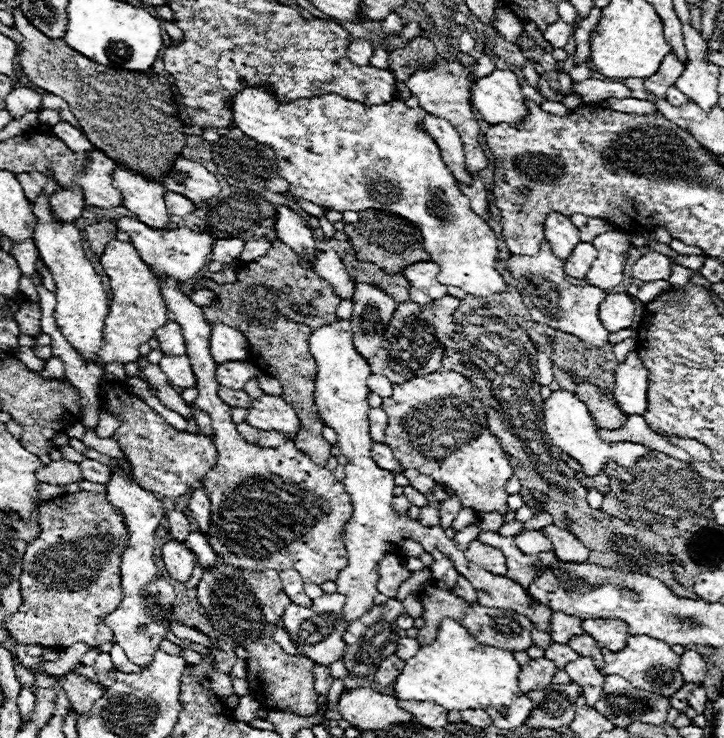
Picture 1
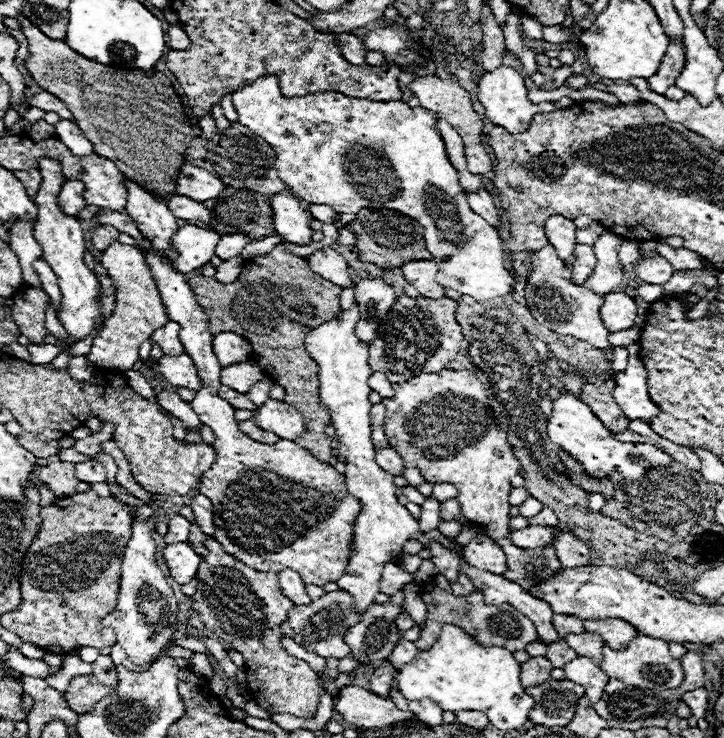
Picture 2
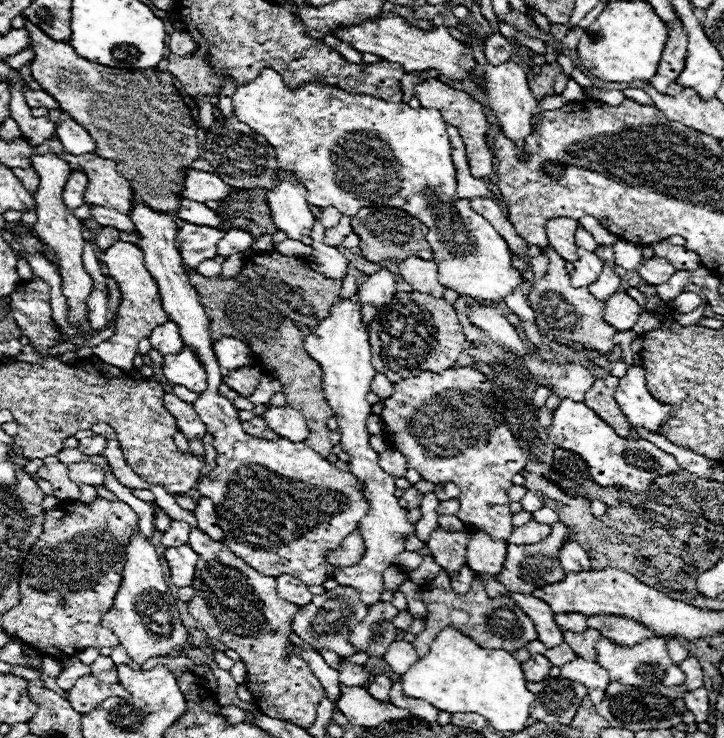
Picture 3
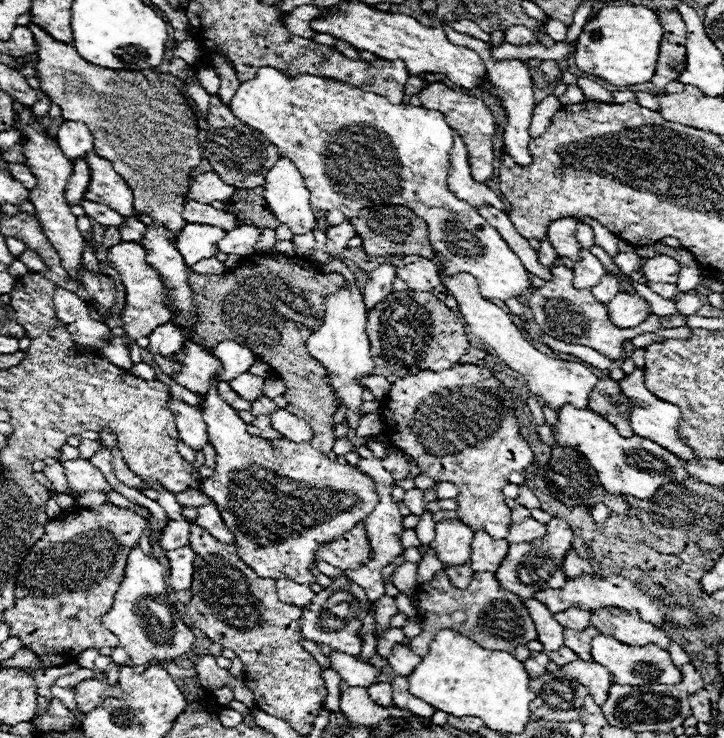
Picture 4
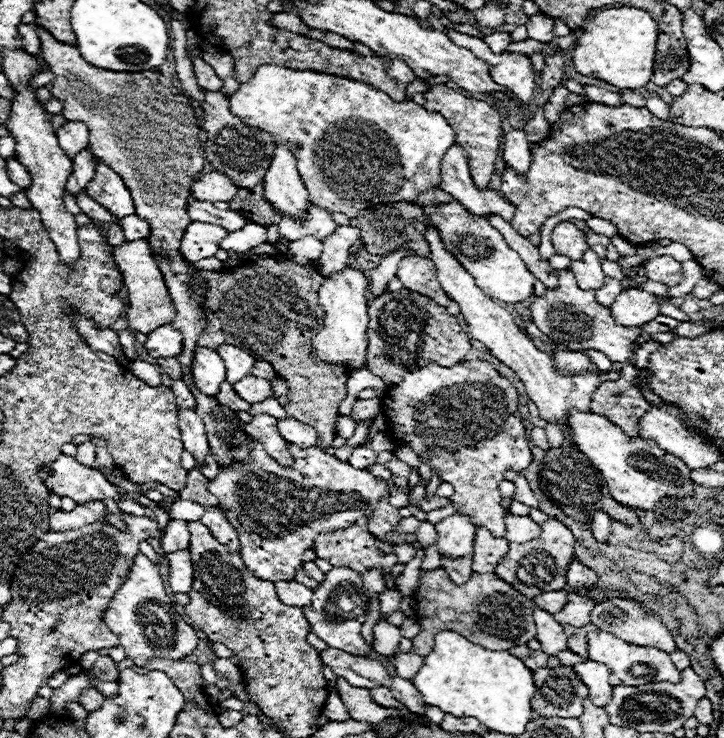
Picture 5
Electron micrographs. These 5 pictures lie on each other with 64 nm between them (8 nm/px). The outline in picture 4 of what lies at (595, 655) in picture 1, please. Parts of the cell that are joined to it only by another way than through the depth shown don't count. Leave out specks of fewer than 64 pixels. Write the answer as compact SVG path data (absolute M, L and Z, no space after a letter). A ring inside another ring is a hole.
M588 626L588 628L584 628L582 632L576 632L576 630L570 630L570 628L566 628L564 630L564 636L566 636L566 646L570 648L570 650L574 650L576 654L578 654L578 658L582 658L582 660L592 660L592 656L590 656L590 650L592 650L592 638L598 634L598 630L596 628L592 628L592 626Z

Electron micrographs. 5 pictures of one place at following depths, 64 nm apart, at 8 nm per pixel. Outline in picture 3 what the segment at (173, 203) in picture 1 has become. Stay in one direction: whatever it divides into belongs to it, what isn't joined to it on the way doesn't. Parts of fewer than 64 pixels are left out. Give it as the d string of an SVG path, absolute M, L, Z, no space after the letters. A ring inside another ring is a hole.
M180 198L178 218L190 224L200 224L200 226L214 226L214 228L222 226L222 218L214 210L210 210L206 204L200 204L188 198Z

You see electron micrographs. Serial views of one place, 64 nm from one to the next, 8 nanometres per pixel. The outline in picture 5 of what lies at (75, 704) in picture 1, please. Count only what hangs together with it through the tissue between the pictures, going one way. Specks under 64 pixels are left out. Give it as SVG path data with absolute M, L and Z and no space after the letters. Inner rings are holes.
M88 688L88 690L84 690L80 694L80 700L78 702L84 706L86 712L92 712L92 710L98 710L104 700L106 700L104 694L100 694L96 688Z

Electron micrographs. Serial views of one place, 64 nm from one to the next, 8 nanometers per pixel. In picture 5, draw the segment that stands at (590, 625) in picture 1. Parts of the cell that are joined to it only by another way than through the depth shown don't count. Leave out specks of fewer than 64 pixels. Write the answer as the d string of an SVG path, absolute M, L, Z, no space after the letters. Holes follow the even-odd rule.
M606 600L596 604L590 622L606 632L614 632L614 636L628 644L654 646L668 654L676 650L672 634L658 616L652 610L644 612L642 606L630 600ZM618 602L628 602L628 606L620 606Z

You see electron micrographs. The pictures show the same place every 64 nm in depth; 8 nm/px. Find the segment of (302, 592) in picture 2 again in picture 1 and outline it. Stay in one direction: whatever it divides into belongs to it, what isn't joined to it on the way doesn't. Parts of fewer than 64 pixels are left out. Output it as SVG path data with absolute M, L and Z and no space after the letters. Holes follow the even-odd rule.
M282 570L280 580L282 580L282 588L284 588L286 596L294 604L302 604L306 608L312 604L312 600L304 594L304 582L302 582L302 578L300 578L300 574L296 570Z

